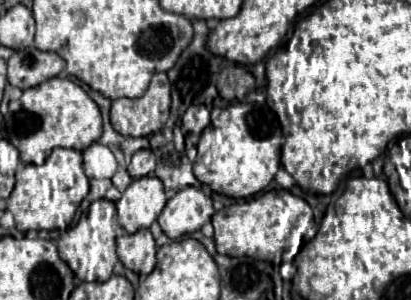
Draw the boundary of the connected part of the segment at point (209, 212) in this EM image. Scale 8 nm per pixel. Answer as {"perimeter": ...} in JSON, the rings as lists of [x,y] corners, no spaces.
{"perimeter":[[[187,186],[179,190],[163,208],[161,216],[157,218],[161,230],[171,238],[181,238],[185,234],[193,234],[201,230],[205,222],[211,220],[215,214],[211,196],[203,194],[199,188]]]}

